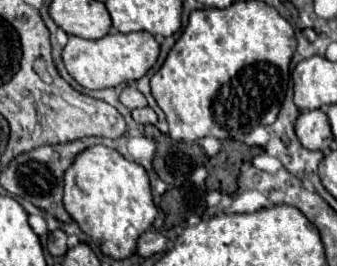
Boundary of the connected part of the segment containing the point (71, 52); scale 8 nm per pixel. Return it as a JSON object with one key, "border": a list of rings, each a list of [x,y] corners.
{"border":[[[146,31],[112,33],[96,41],[70,37],[62,51],[62,61],[70,77],[76,79],[84,89],[106,89],[106,87],[116,87],[116,85],[124,85],[130,81],[138,81],[156,63],[158,53],[160,53],[160,45]]]}

